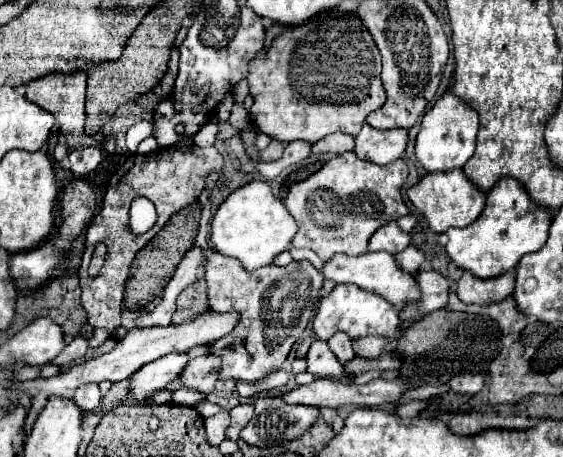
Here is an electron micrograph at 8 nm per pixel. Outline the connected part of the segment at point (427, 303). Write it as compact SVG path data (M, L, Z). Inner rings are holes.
M419 271L417 283L421 287L421 301L407 305L405 309L419 309L421 313L431 313L447 307L449 281L439 271Z

